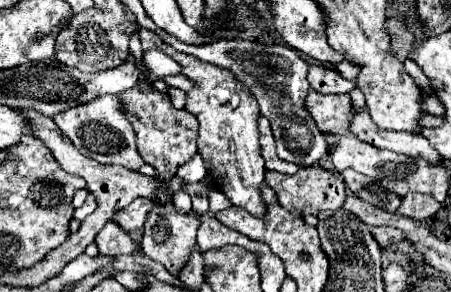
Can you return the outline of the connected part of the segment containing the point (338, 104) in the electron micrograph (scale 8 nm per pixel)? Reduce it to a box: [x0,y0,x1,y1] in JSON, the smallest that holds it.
[305,90,355,134]

